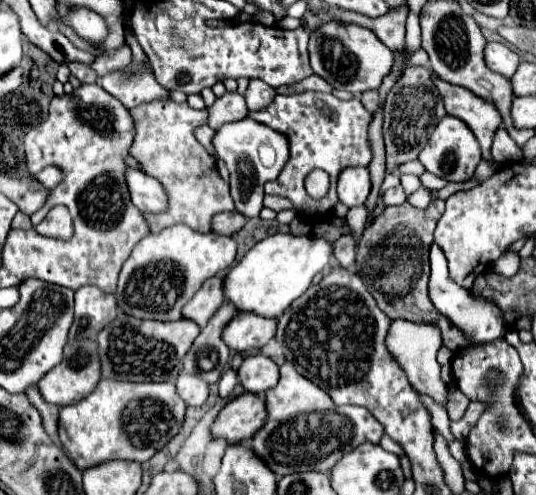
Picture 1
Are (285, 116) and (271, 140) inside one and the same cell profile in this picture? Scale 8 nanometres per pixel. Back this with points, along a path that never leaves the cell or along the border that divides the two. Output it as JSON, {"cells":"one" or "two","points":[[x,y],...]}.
{"cells":"two","points":[[249,116],[251,119],[268,125],[271,129],[275,129],[275,131],[283,132],[290,139],[289,162],[286,162],[283,170],[274,180]]}

